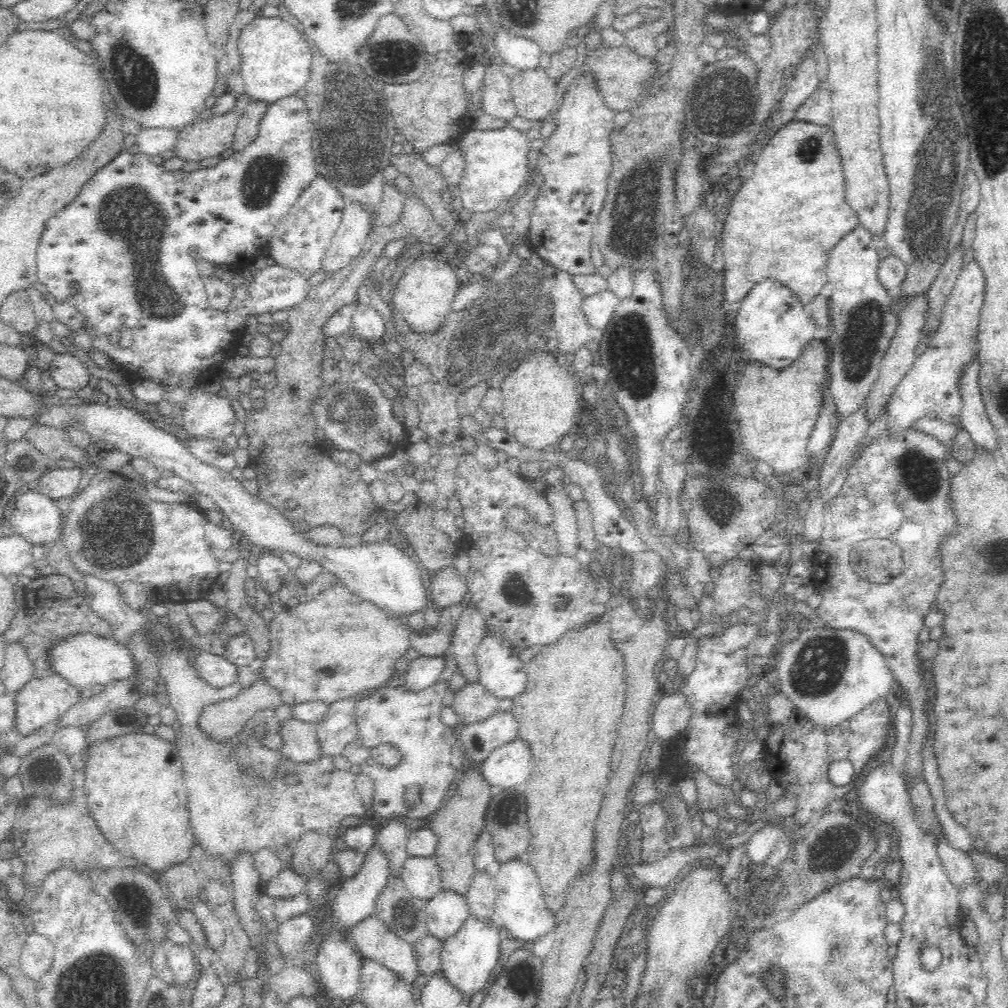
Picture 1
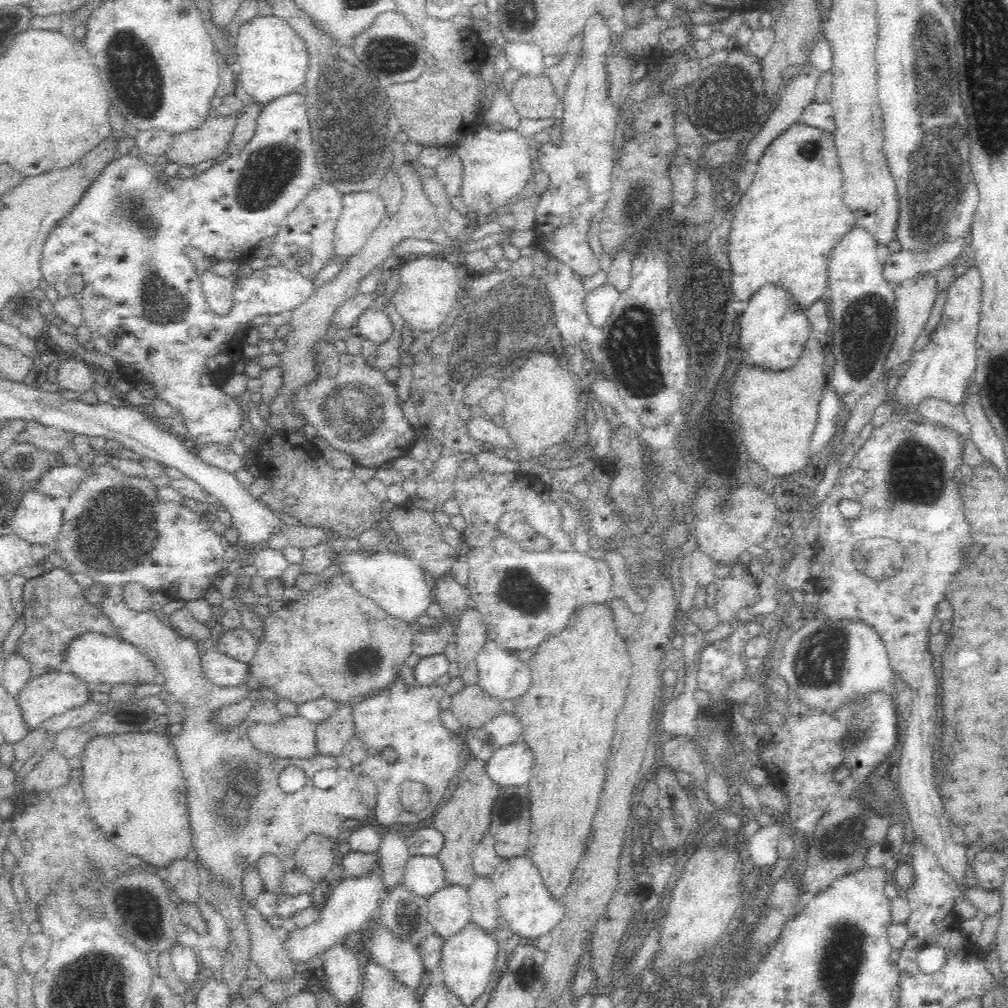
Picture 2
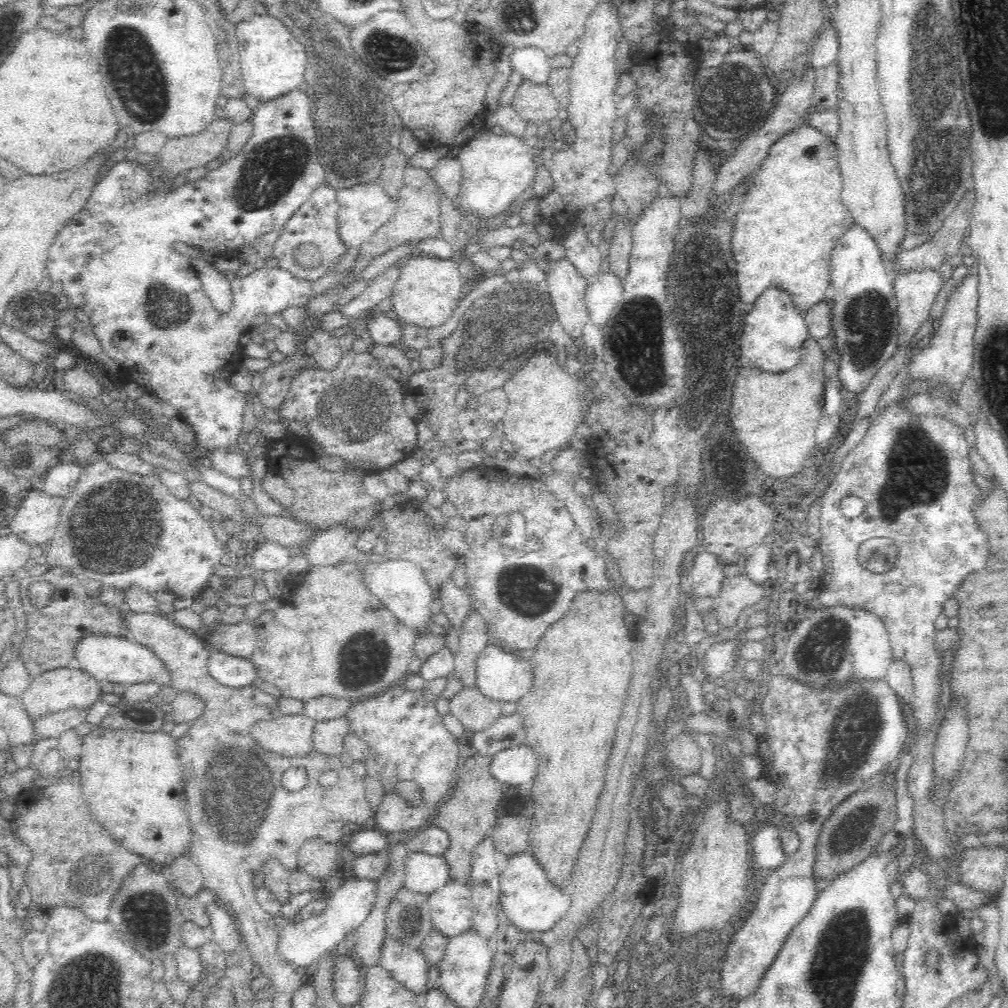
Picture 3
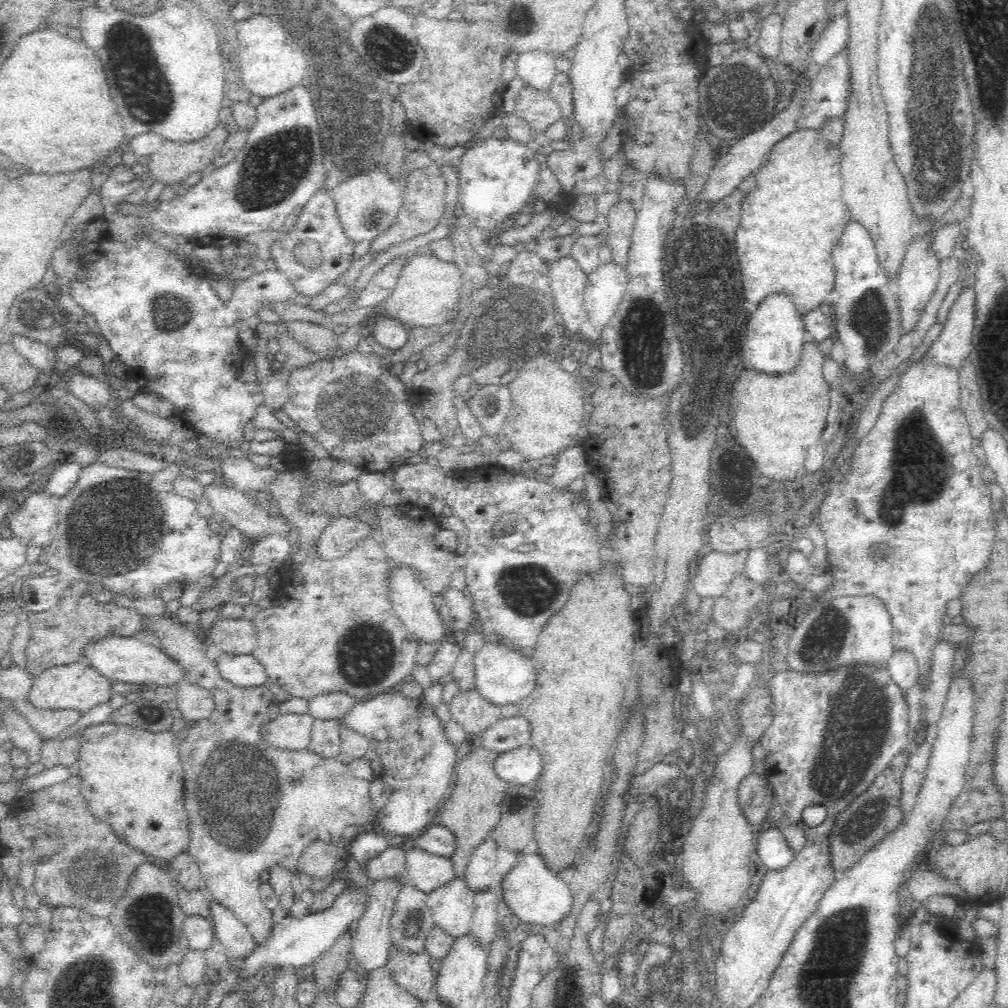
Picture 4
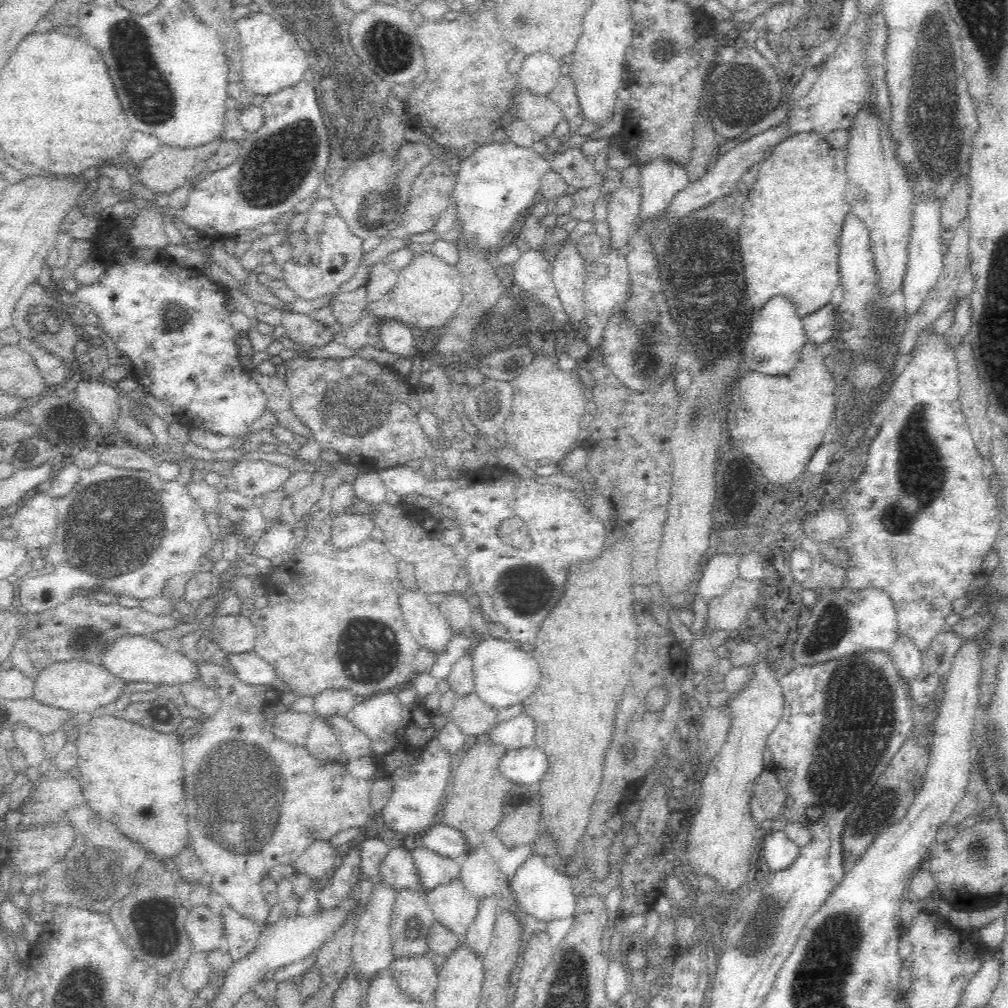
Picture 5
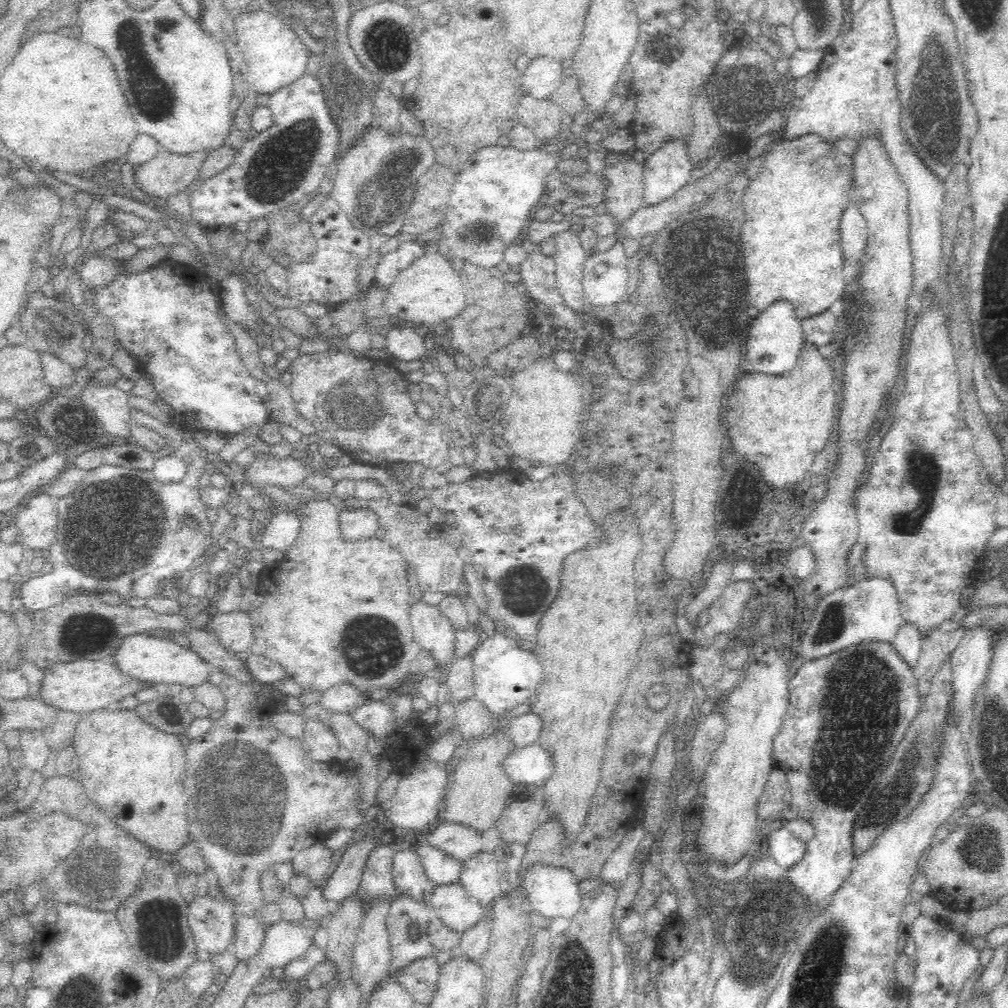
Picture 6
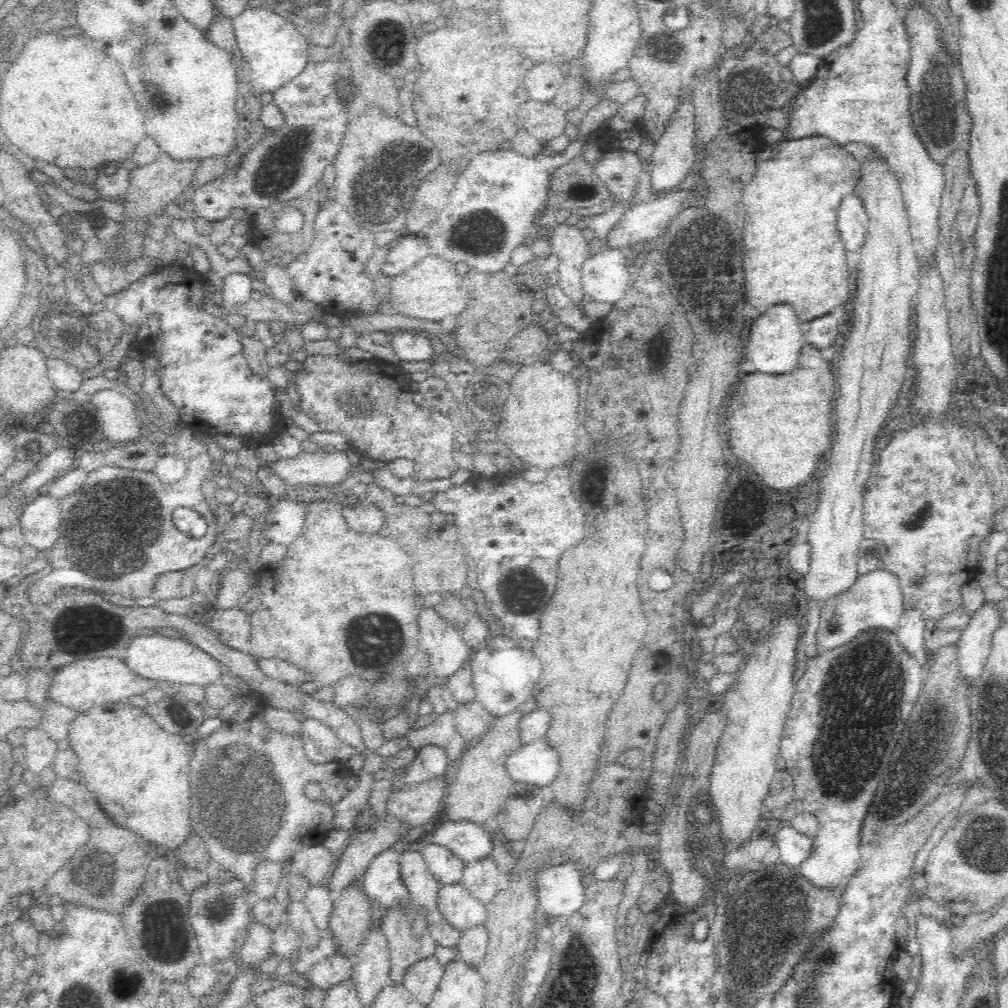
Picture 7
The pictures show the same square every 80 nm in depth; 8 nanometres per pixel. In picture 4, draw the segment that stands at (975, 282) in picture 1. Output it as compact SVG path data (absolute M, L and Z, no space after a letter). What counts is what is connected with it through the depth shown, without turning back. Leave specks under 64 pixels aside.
M966 285L951 308L945 327L929 348L935 360L960 366L962 356L969 354L970 338L974 324L974 292Z

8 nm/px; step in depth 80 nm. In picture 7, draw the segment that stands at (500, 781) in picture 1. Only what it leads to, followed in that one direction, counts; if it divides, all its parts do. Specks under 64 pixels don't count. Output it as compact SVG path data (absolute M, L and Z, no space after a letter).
M536 740L510 754L506 768L514 782L546 786L560 774L560 756L546 740Z

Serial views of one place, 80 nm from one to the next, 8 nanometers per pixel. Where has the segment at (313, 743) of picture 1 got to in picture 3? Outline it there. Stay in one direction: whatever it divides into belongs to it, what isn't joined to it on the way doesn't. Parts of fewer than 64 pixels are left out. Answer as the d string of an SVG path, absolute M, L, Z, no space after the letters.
M303 714L257 722L252 733L266 750L302 756L312 750L315 720Z

